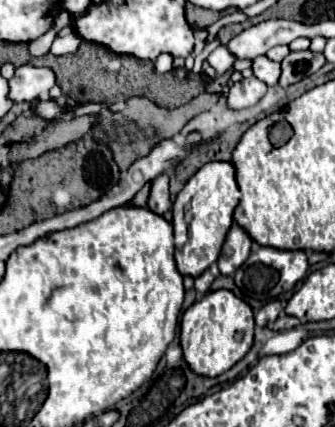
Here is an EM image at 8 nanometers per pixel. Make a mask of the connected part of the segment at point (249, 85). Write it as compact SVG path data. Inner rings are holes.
M245 78L237 84L233 84L233 88L229 90L229 108L233 108L233 110L249 108L265 96L265 90L267 90L267 86L261 80Z

